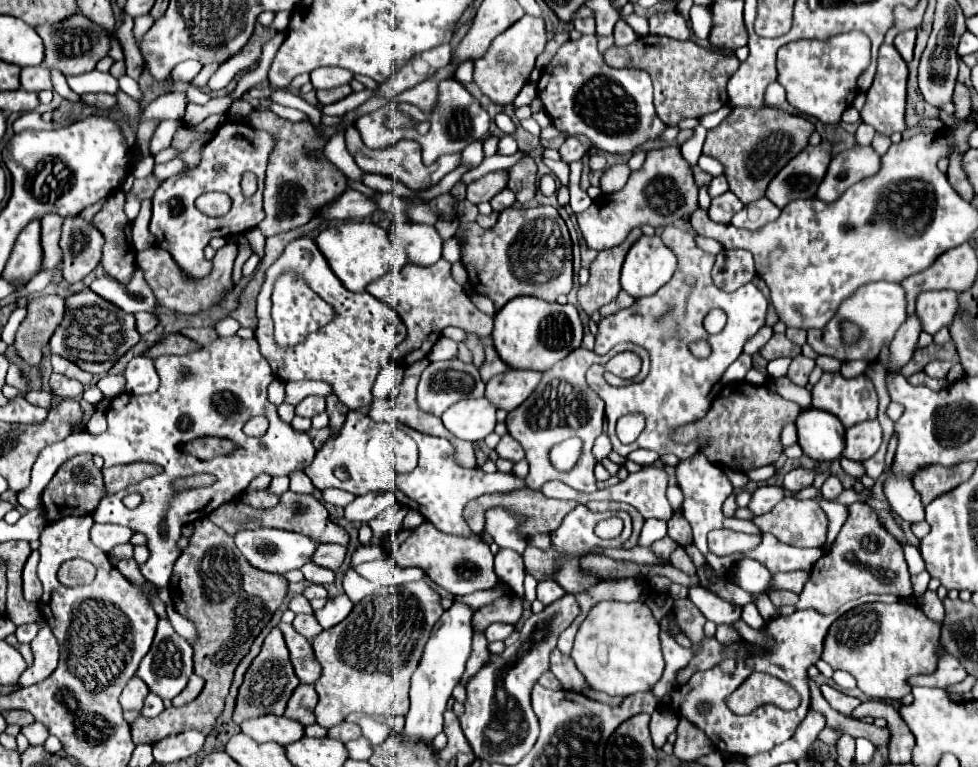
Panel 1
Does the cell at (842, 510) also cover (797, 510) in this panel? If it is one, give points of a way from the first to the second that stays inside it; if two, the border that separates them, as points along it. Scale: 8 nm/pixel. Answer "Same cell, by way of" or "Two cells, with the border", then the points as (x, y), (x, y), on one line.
Two cells, with the border (818, 499), (821, 509), (825, 511), (829, 518), (827, 542), (825, 543), (824, 548)

